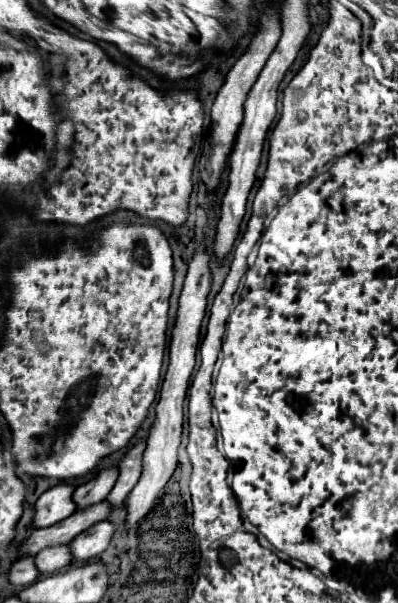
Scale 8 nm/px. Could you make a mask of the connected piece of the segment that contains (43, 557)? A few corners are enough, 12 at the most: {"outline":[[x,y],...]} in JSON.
{"outline":[[53,545],[35,555],[41,575],[51,575],[71,563],[69,545]]}

